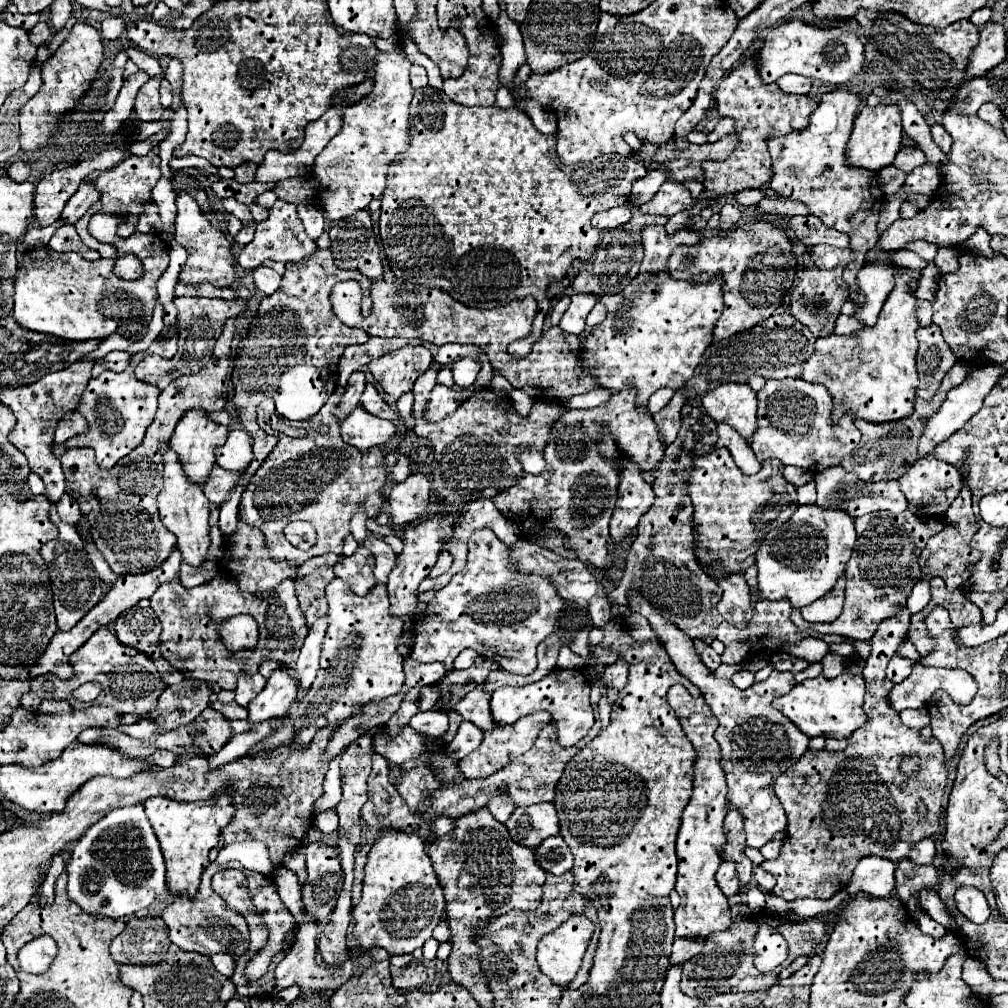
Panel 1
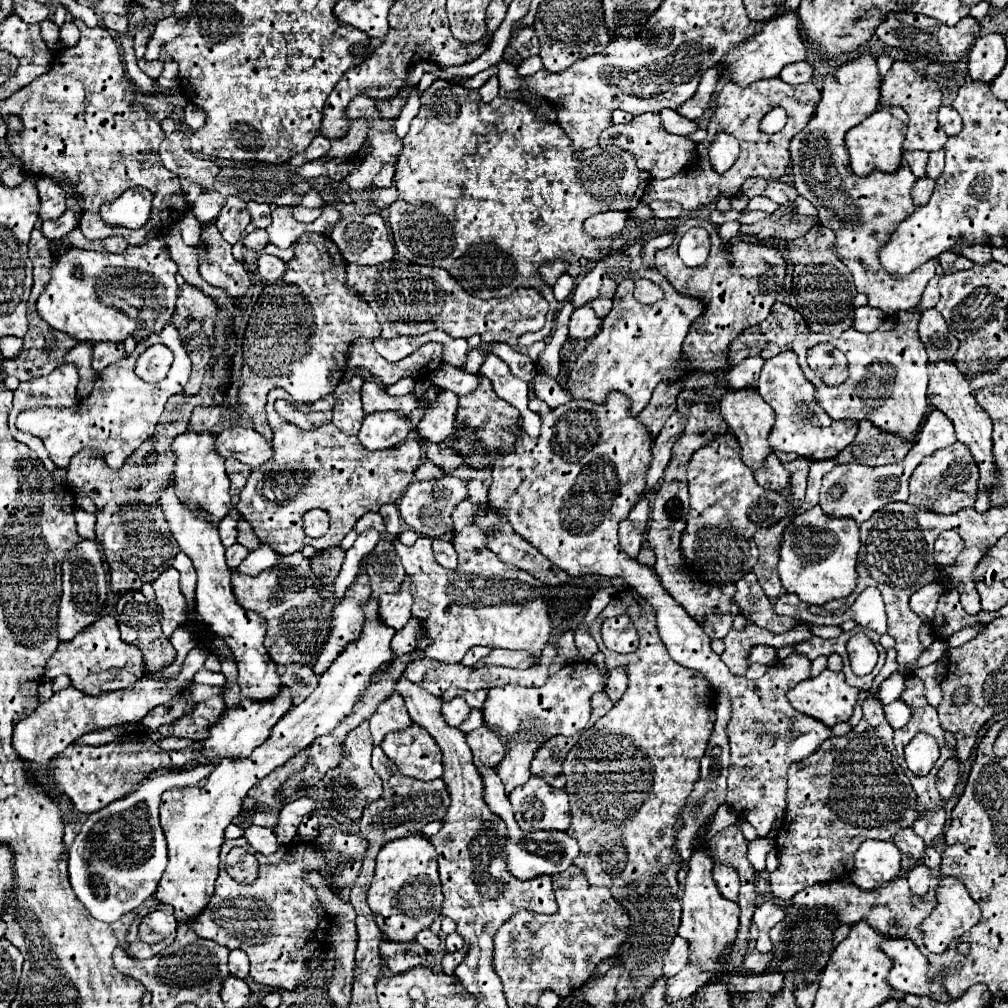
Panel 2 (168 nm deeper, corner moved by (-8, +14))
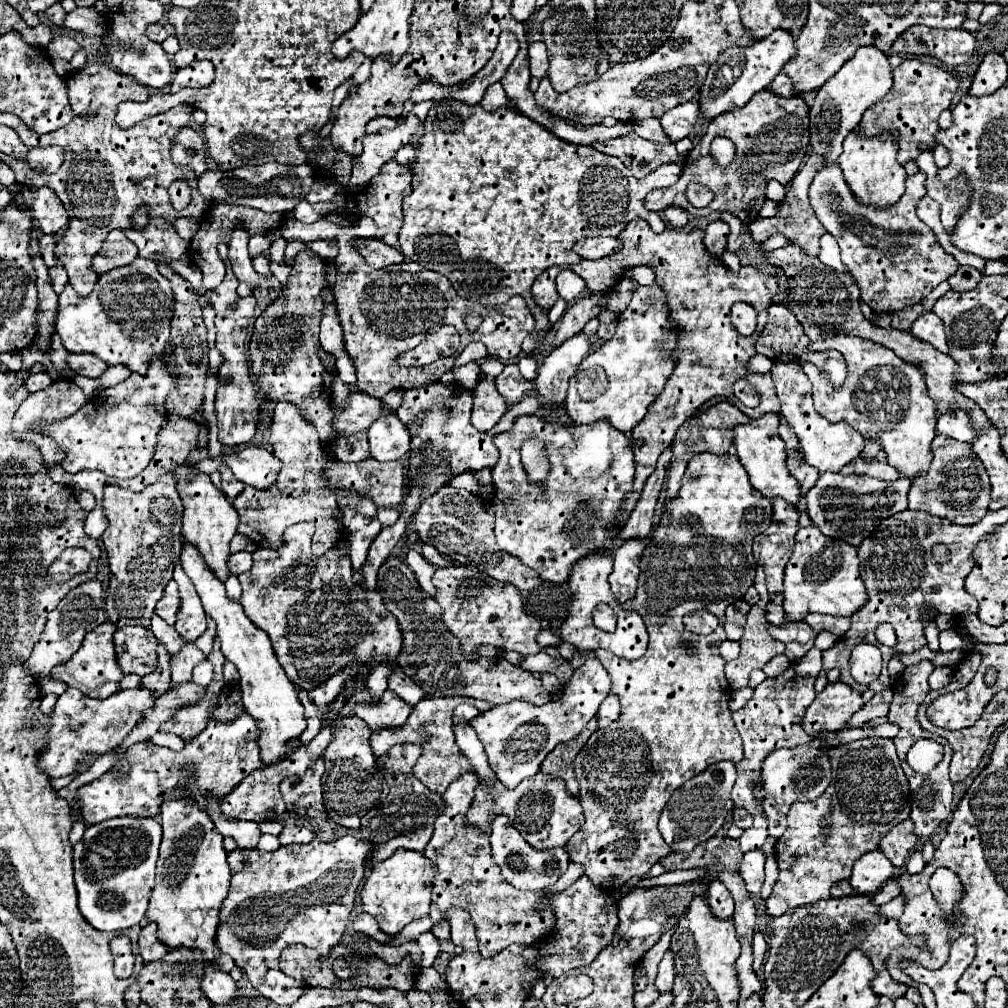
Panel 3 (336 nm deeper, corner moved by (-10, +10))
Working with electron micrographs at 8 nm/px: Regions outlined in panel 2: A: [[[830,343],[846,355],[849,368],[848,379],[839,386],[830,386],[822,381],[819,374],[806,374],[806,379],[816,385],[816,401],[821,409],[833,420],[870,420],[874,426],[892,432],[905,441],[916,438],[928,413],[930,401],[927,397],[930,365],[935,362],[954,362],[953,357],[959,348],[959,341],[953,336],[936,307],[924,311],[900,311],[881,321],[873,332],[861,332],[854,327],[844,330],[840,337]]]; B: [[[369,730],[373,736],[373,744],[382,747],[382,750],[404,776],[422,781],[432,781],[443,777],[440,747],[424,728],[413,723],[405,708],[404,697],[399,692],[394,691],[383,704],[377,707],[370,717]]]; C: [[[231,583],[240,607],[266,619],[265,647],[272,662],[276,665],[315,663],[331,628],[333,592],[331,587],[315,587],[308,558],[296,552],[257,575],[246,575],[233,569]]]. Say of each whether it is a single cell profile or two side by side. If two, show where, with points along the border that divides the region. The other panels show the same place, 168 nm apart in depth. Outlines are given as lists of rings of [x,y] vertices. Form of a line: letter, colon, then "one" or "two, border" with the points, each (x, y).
A: two, border (921, 311), (917, 323), (917, 331), (925, 347), (930, 364)
B: two, border (413, 723), (405, 729), (390, 731), (379, 745)
C: one

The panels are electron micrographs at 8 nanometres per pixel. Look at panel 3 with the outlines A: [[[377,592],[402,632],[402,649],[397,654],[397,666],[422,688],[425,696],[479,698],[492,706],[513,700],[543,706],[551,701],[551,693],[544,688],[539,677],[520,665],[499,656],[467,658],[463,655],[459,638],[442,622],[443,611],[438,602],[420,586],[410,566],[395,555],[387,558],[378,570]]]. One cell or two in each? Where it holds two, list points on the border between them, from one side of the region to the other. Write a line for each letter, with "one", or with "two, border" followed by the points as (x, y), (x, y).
A: one

